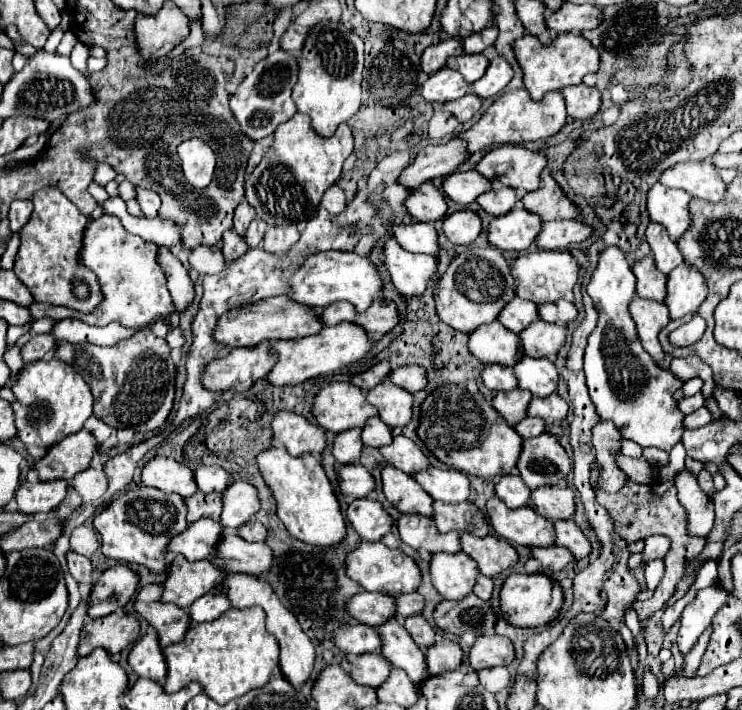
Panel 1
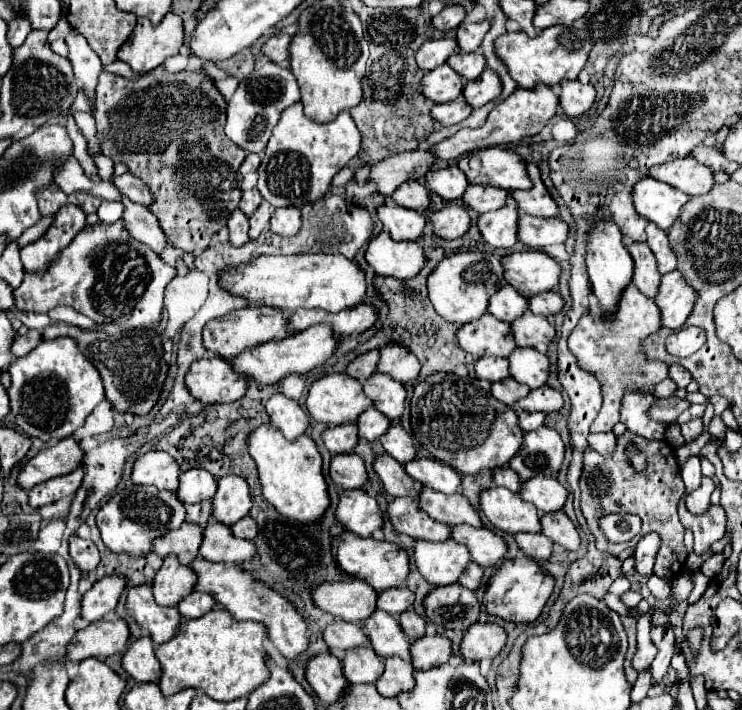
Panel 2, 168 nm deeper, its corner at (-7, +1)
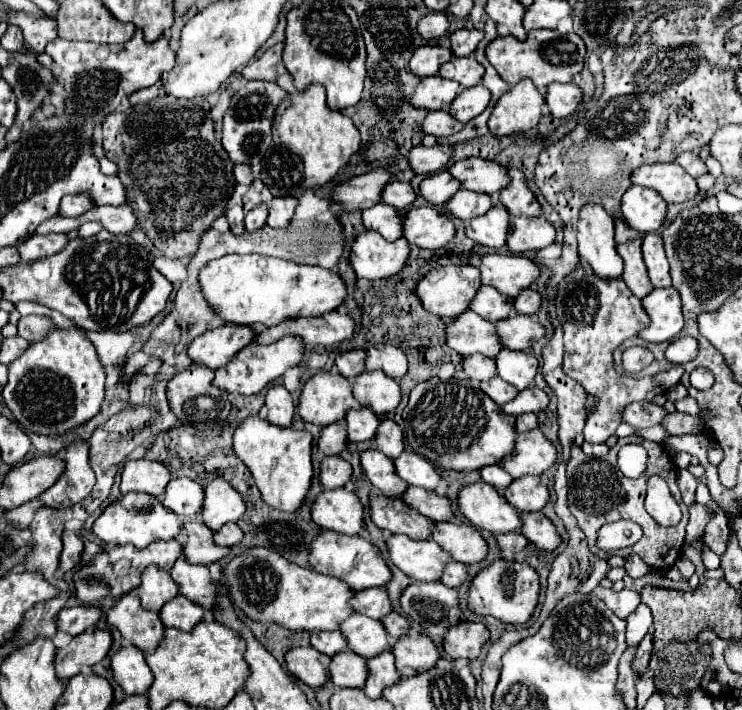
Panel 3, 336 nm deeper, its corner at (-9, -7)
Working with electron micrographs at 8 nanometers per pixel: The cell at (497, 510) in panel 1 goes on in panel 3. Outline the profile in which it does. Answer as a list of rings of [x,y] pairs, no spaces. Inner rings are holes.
[[[464,484],[458,492],[458,510],[472,522],[472,526],[492,534],[520,532],[520,516],[516,508],[512,508],[490,484]]]

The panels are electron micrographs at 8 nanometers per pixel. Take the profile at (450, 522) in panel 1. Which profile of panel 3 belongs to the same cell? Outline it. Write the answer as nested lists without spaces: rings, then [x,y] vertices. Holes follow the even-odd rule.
[[[406,488],[402,498],[410,508],[418,510],[422,516],[434,522],[446,522],[454,518],[450,508],[450,500],[446,496],[438,496],[436,492],[424,492],[424,488]]]

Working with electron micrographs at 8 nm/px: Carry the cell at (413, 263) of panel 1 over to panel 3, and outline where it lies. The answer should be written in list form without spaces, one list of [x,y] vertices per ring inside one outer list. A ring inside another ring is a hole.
[[[366,230],[356,236],[350,246],[348,262],[356,278],[380,280],[398,274],[410,254],[410,246],[404,238],[396,242],[384,240],[378,232]]]

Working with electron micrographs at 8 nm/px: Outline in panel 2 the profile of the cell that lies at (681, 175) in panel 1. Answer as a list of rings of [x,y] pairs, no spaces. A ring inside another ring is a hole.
[[[686,156],[682,160],[674,160],[674,162],[666,162],[666,164],[658,164],[658,166],[650,168],[648,176],[678,188],[688,196],[706,194],[714,186],[712,168],[706,168],[704,164],[700,164],[692,156]]]

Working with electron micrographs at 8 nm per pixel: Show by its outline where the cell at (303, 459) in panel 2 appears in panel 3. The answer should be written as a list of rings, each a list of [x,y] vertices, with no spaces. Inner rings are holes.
[[[252,414],[244,418],[234,430],[234,452],[252,472],[254,482],[268,506],[294,512],[302,504],[312,478],[310,432],[272,426],[266,420],[262,420],[258,414]]]

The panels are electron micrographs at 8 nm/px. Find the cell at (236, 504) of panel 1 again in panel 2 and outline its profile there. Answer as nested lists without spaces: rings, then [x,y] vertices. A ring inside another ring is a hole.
[[[234,474],[218,480],[218,490],[216,490],[216,496],[212,498],[212,502],[214,502],[212,516],[226,526],[234,524],[234,520],[248,516],[252,510],[250,488],[244,478],[234,476]]]

